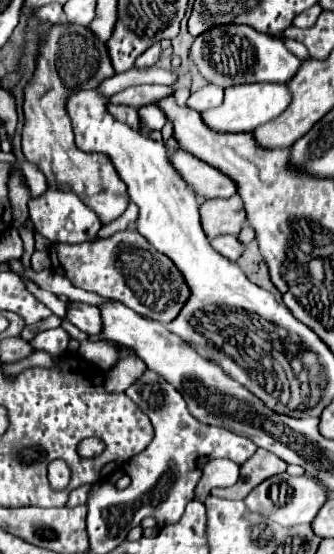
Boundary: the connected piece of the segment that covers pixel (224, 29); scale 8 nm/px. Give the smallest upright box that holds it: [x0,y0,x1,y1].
[189,25,301,89]

